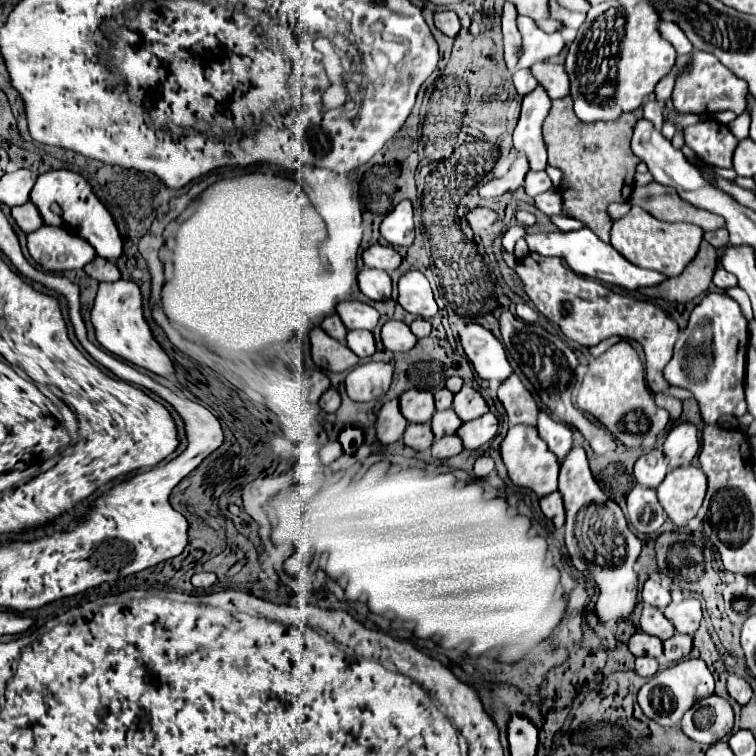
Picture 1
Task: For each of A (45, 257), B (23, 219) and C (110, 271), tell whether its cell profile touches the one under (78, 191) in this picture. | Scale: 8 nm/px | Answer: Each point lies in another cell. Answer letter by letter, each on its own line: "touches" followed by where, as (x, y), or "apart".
A: touches (74, 233)
B: touches (38, 210)
C: touches (106, 258)

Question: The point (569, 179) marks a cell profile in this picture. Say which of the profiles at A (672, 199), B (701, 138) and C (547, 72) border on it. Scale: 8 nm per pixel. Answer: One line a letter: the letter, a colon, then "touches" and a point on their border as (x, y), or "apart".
A: touches (631, 192)
B: apart
C: touches (560, 97)

